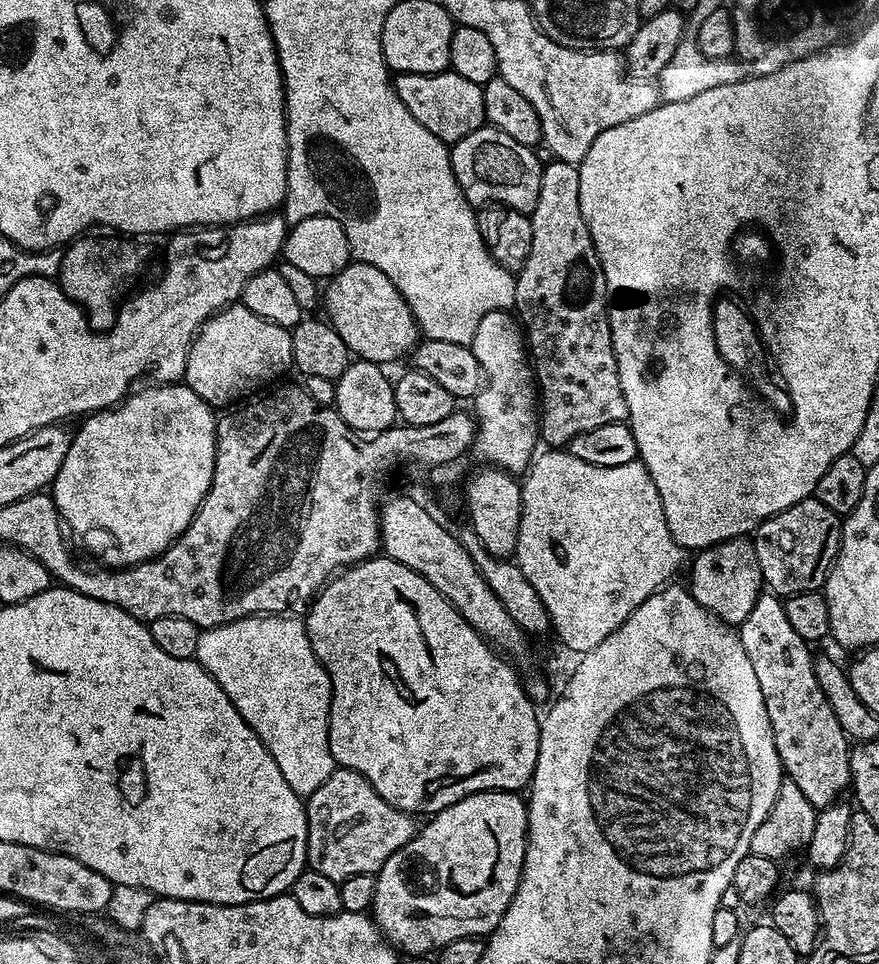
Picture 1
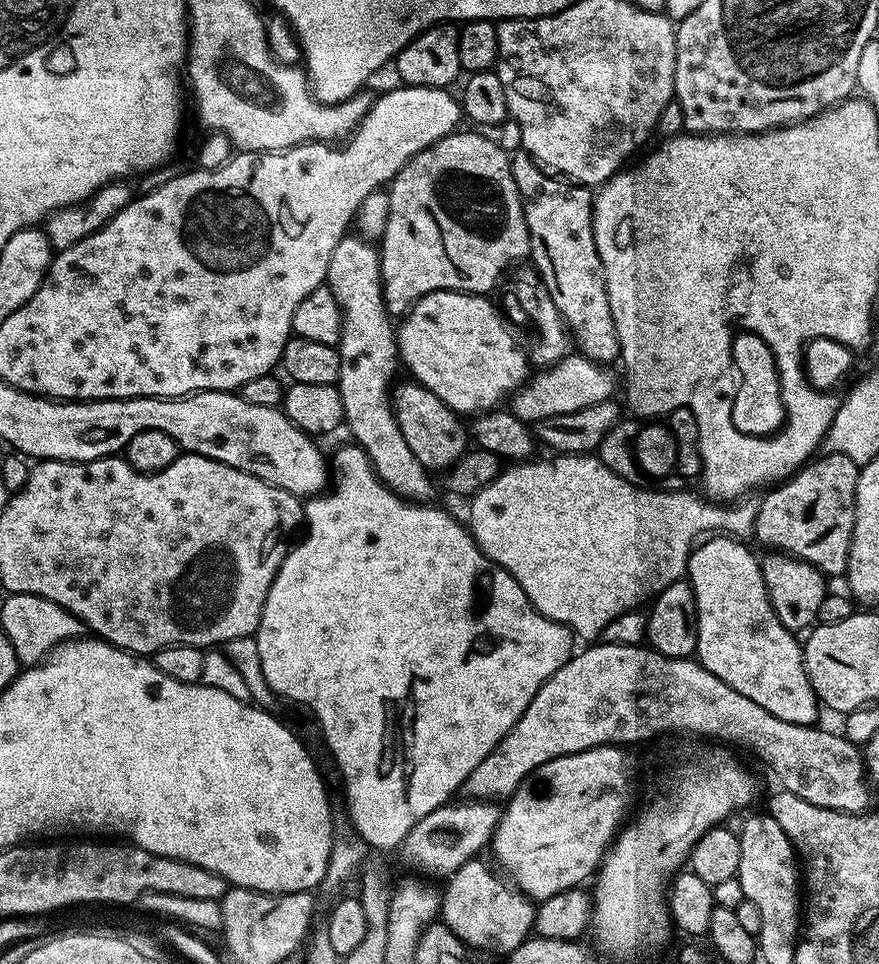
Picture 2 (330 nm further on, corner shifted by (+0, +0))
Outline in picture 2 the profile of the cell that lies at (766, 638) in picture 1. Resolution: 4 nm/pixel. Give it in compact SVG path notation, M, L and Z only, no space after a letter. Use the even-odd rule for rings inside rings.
M712 534L701 539L688 556L686 580L692 587L695 604L695 659L700 661L703 668L710 670L710 674L722 678L726 686L738 690L738 694L746 694L750 702L758 702L762 710L770 710L770 714L791 724L815 725L816 715L822 712L822 708L806 674L801 641L786 630L782 622L778 622L778 614L768 600L765 573L760 572L755 554L744 543L743 539L727 534Z

